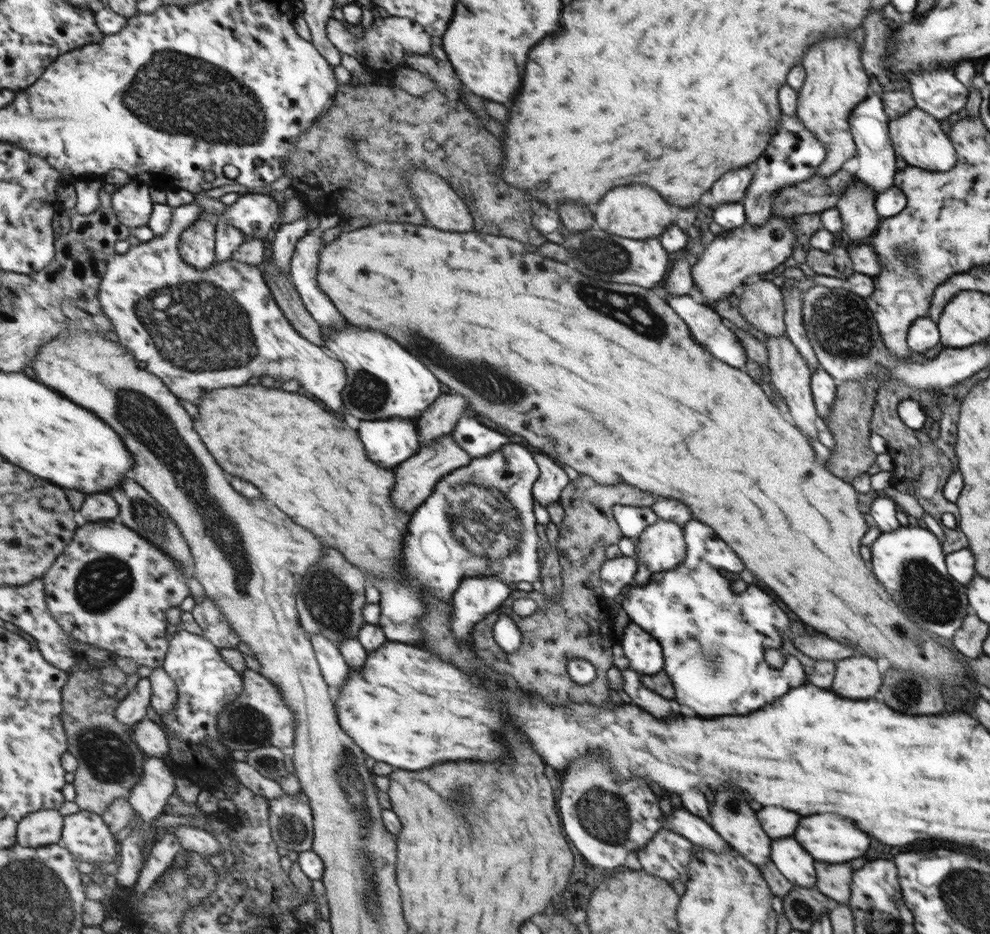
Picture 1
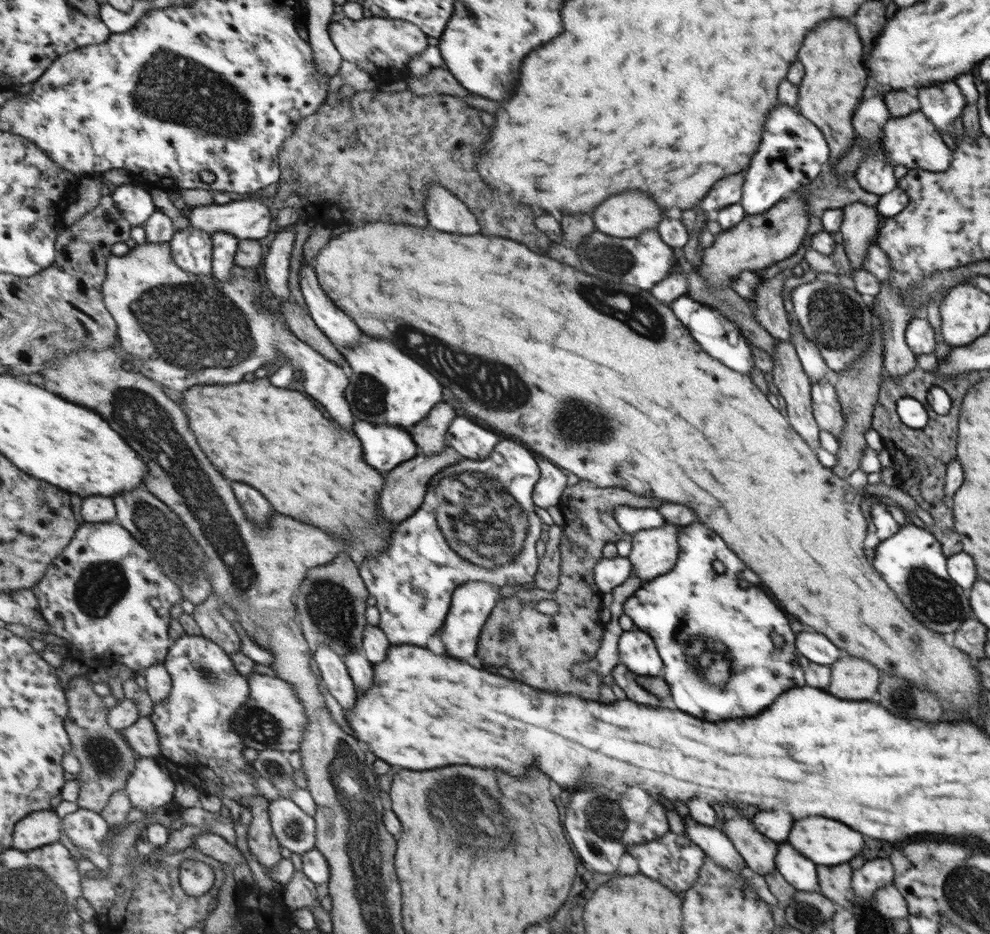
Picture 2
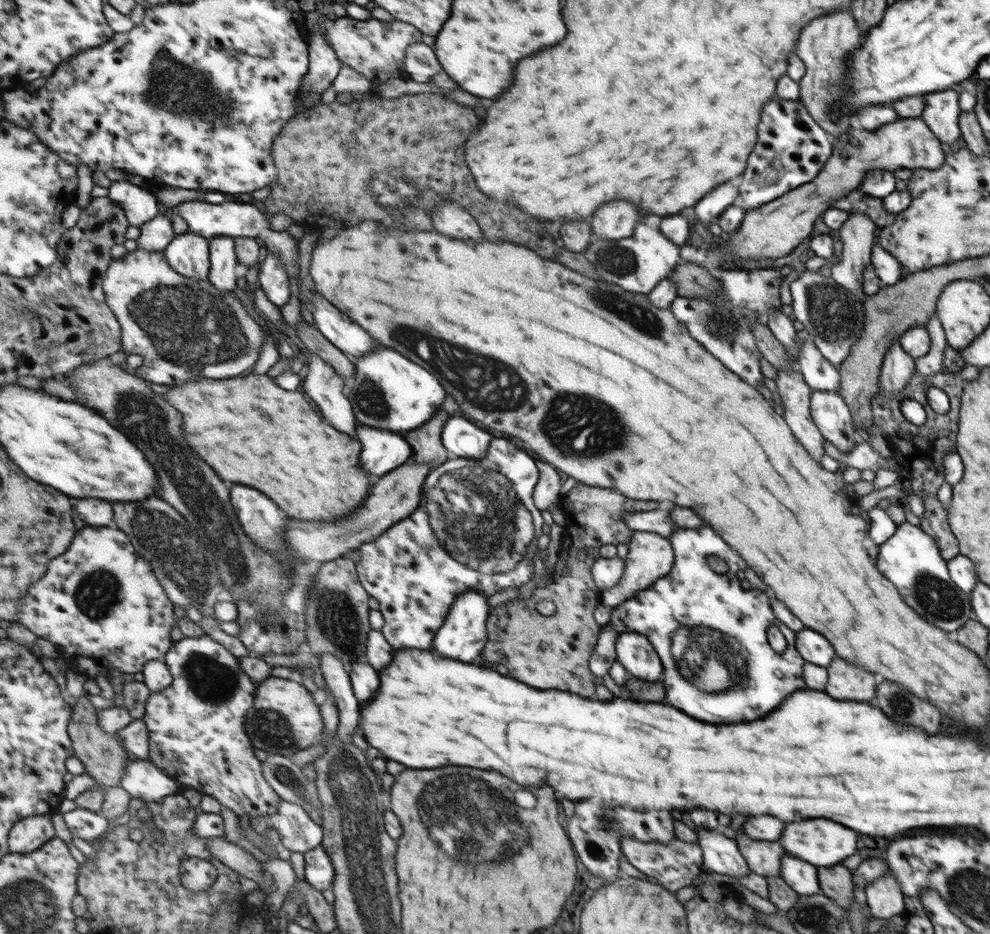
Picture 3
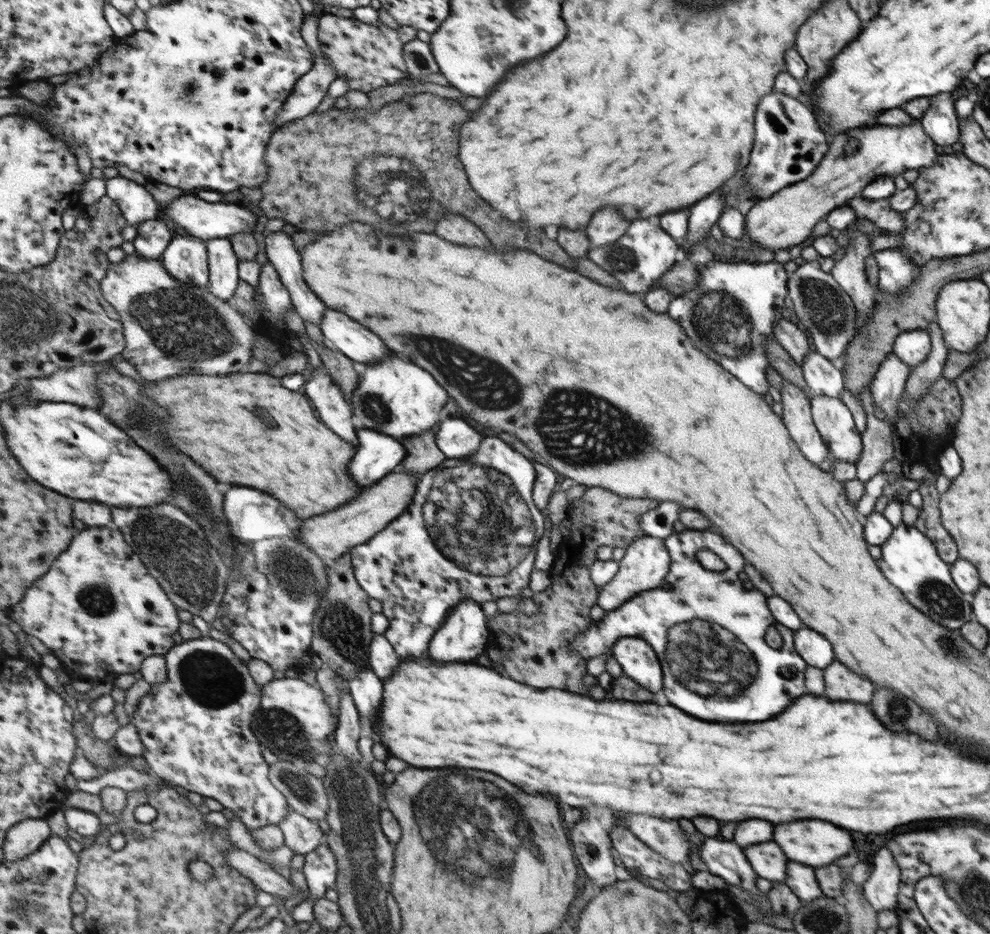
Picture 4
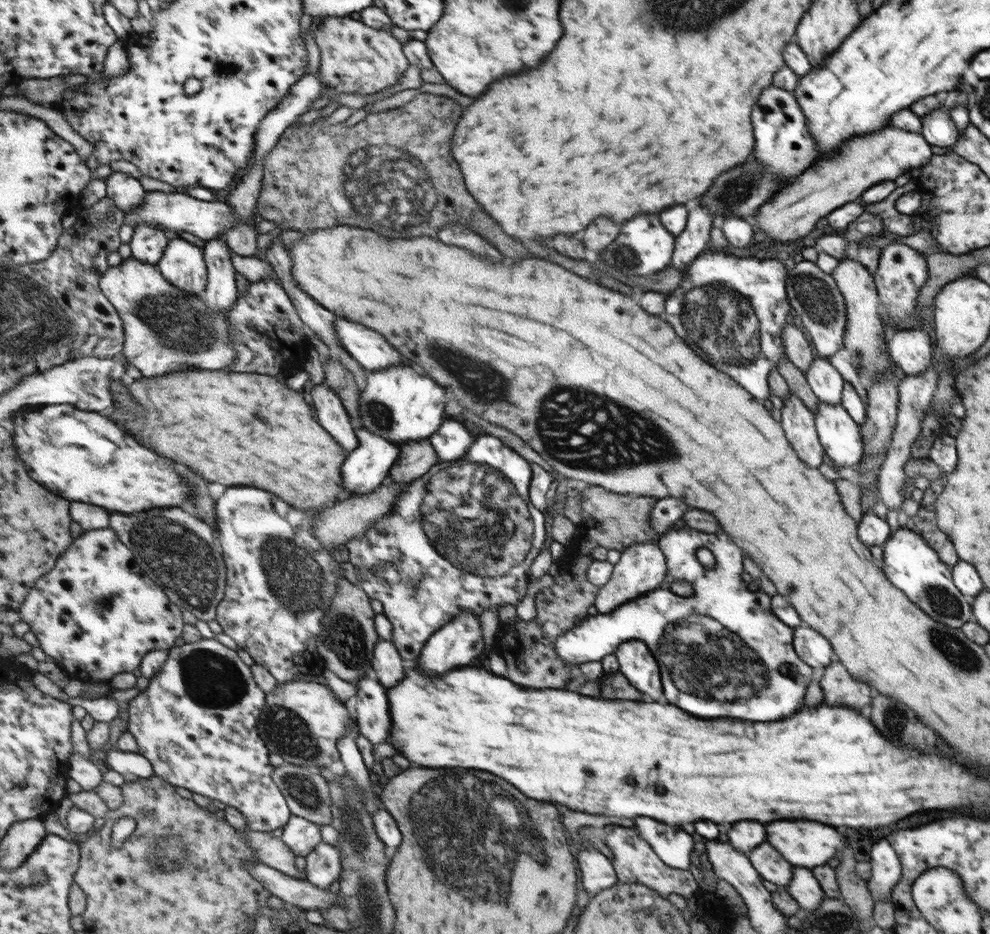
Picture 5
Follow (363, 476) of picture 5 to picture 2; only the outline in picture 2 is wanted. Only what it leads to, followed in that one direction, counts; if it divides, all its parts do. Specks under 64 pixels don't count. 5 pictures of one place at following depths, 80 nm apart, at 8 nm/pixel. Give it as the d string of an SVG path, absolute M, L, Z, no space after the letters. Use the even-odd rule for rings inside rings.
M360 422L360 440L364 440L364 452L368 452L368 464L388 472L418 454L418 448L410 429Z

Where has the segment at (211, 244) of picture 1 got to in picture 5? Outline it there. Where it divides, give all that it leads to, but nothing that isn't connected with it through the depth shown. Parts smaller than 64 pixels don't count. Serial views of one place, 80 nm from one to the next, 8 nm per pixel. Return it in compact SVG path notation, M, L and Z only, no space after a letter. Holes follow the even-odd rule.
M181 237L170 242L170 247L166 250L165 256L160 261L159 270L180 290L194 295L204 296L209 284L209 266L204 246L192 244Z

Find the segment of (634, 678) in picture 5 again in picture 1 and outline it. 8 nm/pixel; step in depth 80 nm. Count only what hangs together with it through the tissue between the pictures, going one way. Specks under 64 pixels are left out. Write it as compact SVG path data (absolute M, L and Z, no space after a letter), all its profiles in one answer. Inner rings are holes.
M629 622L619 642L631 668L640 675L653 675L663 669L660 643L641 626Z

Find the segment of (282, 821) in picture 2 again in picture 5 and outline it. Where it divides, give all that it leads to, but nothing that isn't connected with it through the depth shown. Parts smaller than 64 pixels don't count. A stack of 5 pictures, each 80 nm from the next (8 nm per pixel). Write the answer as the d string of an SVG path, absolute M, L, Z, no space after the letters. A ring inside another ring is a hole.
M296 814L292 815L291 822L285 828L283 839L297 856L305 857L312 854L316 847L325 841L322 840L322 825Z

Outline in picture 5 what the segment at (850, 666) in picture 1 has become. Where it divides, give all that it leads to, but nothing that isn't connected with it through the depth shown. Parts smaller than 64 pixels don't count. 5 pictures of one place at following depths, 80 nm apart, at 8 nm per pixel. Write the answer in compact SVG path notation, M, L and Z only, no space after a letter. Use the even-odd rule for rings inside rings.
M840 662L830 663L824 672L819 683L826 704L850 708L864 708L870 704L872 688L864 682L858 682L855 677L852 678Z

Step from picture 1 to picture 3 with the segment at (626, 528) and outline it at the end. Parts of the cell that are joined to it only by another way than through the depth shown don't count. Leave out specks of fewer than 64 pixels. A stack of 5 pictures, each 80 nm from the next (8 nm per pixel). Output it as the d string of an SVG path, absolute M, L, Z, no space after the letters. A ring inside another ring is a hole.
M665 503L658 509L626 513L623 516L630 530L640 532L655 532L670 537L674 530L674 521L670 514L672 504Z

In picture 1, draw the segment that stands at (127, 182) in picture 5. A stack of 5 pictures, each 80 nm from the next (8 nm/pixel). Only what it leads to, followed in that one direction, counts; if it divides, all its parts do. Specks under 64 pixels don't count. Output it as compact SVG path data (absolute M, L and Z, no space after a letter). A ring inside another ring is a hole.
M133 179L114 194L114 209L119 214L120 221L132 230L151 224L156 203L152 198L150 187L151 185Z

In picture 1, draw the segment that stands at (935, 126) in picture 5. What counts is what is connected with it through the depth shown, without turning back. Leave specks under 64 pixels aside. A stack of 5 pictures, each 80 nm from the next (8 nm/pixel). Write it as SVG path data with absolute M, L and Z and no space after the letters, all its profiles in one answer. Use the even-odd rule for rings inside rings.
M950 67L913 72L907 76L907 82L906 89L911 93L915 106L929 112L936 120L960 112L970 98L970 92Z

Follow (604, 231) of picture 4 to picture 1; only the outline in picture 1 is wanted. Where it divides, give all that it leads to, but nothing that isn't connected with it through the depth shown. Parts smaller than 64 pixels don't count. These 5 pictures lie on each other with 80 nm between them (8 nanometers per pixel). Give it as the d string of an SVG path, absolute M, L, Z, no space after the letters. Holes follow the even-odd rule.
M632 184L624 188L614 188L596 204L594 218L599 229L614 236L627 237L632 240L659 239L663 232L674 224L672 221L672 206L650 186Z

